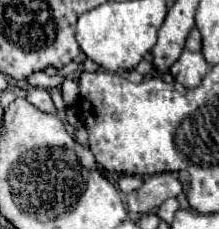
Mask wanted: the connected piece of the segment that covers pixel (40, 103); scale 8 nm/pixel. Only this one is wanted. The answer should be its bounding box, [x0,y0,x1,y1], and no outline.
[27,87,59,115]

